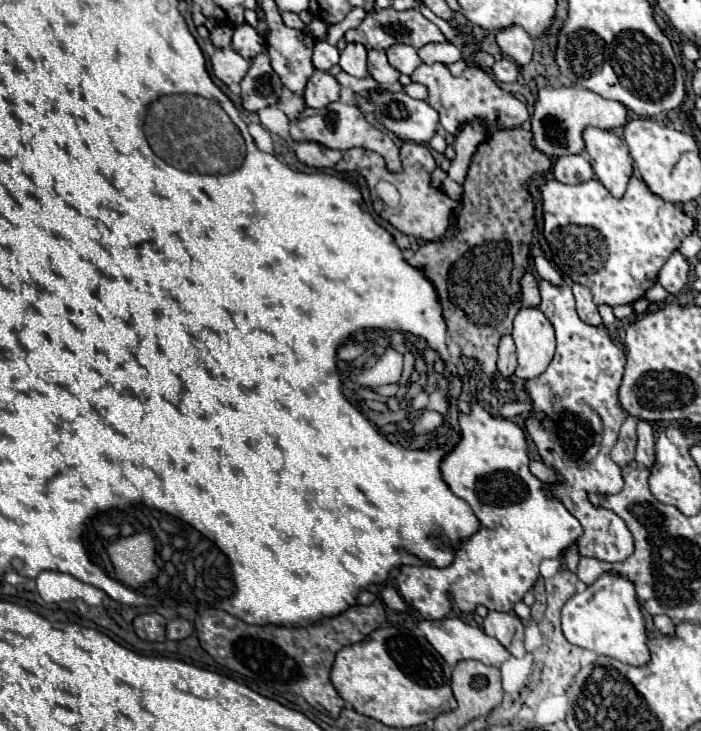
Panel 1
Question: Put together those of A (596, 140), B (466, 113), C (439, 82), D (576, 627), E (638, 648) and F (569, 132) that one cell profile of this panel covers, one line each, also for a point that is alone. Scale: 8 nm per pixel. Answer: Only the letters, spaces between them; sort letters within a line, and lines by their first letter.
A
B C
D E
F

